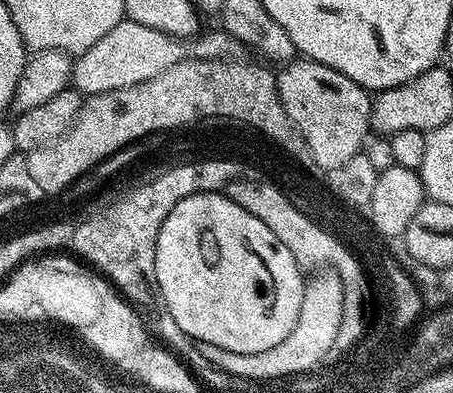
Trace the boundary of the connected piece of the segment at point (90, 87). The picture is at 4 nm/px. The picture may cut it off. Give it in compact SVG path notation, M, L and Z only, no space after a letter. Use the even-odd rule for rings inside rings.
M123 20L115 24L115 28L111 28L111 32L103 36L103 40L99 40L82 54L76 55L71 86L82 96L92 96L119 88L131 88L131 84L151 80L159 76L159 72L171 68L171 64L180 62L182 58L213 58L217 62L236 62L244 59L246 54L243 43L220 28L209 30L206 34L198 33L188 40L178 41L155 28Z

